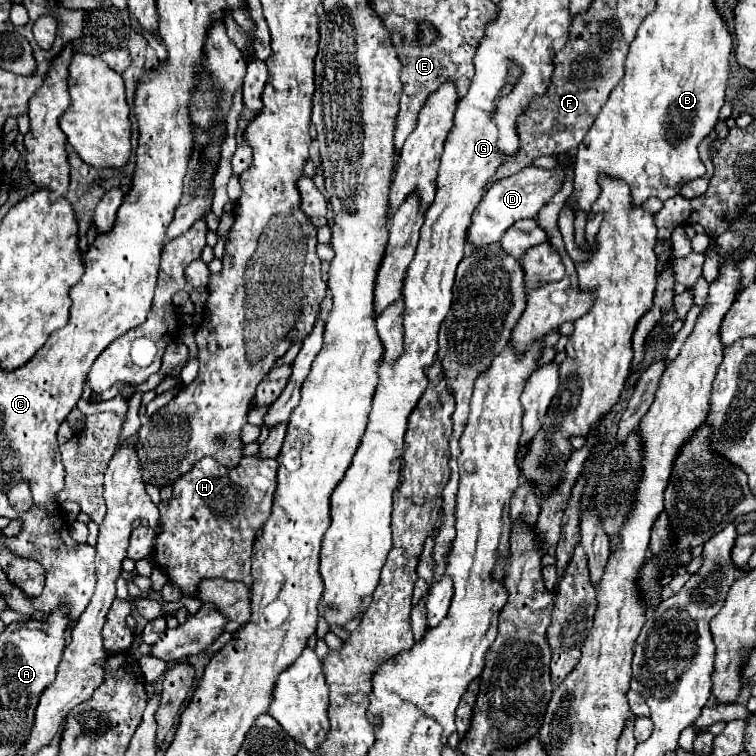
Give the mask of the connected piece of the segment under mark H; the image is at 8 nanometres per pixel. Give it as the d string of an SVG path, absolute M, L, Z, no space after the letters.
M258 454L244 456L236 468L226 468L214 458L202 458L198 460L198 464L194 464L190 472L182 474L172 484L172 498L158 502L160 532L154 540L152 562L160 570L164 570L174 586L180 588L182 596L194 598L194 592L198 592L198 580L206 578L238 580L246 586L252 584L252 540L262 530L262 524L266 524L266 516L270 516L276 488L276 472L278 462L274 458L262 458Z

